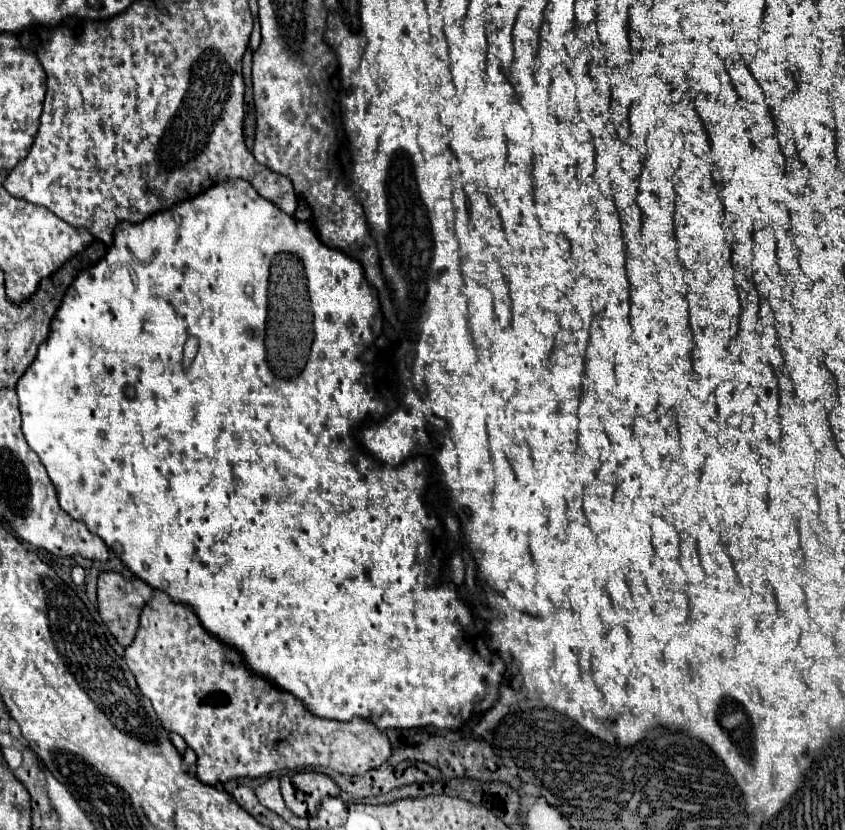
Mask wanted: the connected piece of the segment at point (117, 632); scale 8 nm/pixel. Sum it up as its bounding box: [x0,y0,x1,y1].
[98,570,154,648]

